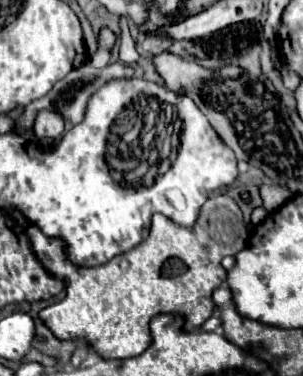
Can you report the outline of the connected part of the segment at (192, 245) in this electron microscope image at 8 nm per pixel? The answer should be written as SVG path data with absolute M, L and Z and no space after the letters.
M233 212L235 226L225 238L225 244L207 240L201 242L193 228L173 224L163 214L155 214L151 222L151 234L133 250L115 256L97 268L77 268L67 260L65 244L55 238L47 238L37 226L27 228L31 250L43 268L67 282L65 298L39 312L43 324L59 340L83 338L91 350L105 360L133 358L143 354L151 344L149 320L157 314L183 316L183 330L195 332L215 310L211 294L227 280L227 270L221 266L225 256L233 256L245 248L247 230L243 216Z

